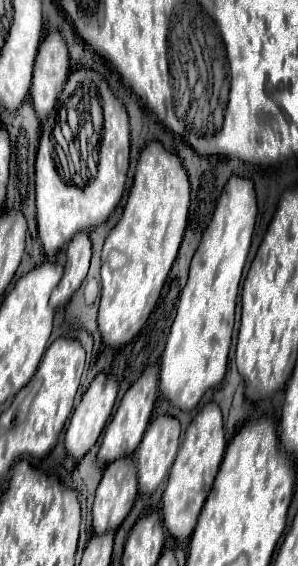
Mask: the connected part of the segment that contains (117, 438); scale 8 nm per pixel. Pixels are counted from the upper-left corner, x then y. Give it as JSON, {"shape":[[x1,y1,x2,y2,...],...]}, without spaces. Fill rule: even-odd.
{"shape":[[153,364,153,366,147,366,143,370,143,374,139,376,139,380,125,392,113,420,109,422,105,434,103,434,103,442,101,442,101,448,99,448,99,454,97,454,97,462,99,466,107,466,109,462,117,460,117,458,123,458,123,456,129,456,135,452,135,448,139,446,141,438,143,438,143,432,151,420,151,414,153,414,153,406,155,406,155,400,157,400,157,392,159,392,159,382,157,382,157,374,159,374,159,366]]}

